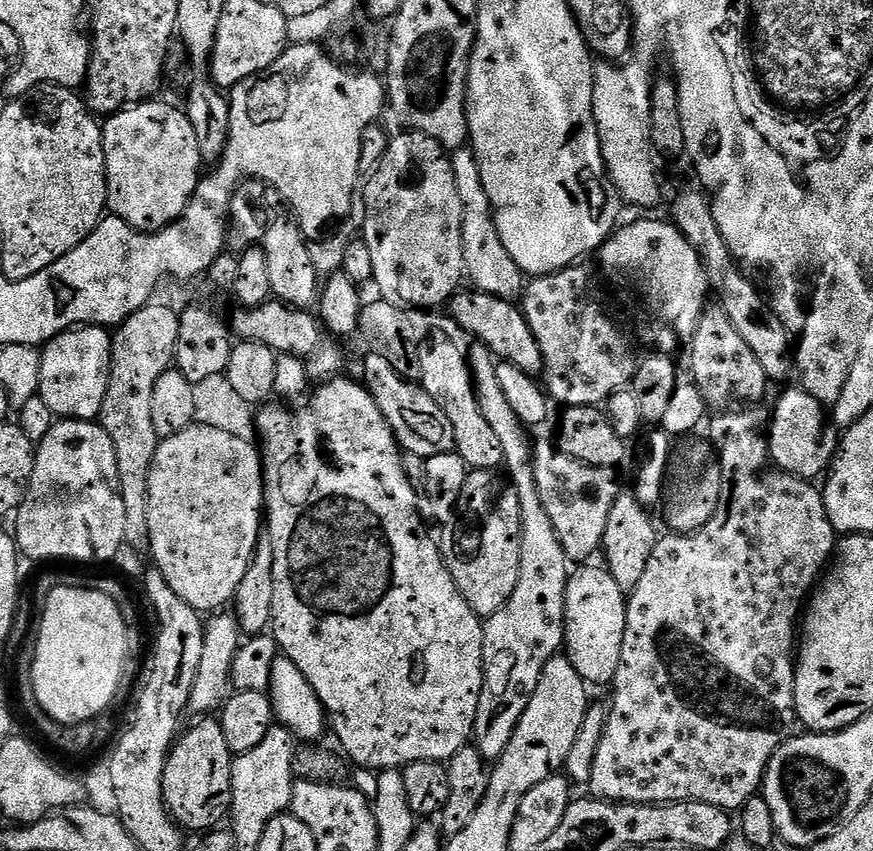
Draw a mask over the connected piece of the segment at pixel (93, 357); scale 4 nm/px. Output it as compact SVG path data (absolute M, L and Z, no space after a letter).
M77 326L58 334L43 345L40 353L42 374L40 375L40 397L50 406L58 418L66 420L95 421L102 410L102 398L106 398L106 386L112 365L112 336L104 326Z

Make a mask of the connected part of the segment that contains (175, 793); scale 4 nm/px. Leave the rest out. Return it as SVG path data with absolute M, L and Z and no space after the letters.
M200 718L197 724L192 724L188 729L183 729L182 735L172 745L168 754L168 761L164 767L164 805L173 820L181 829L192 834L204 834L215 829L220 819L229 815L232 807L232 761L234 759L230 746L226 746L226 737L222 735L222 726L219 719Z

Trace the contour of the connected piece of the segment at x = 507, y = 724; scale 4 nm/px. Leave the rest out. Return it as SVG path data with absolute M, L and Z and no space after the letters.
M476 342L473 348L467 349L468 366L472 369L472 382L476 385L476 400L480 403L486 423L494 430L498 442L502 446L502 468L510 481L512 489L518 494L520 507L520 561L518 562L518 586L514 586L514 594L499 608L495 614L483 621L484 626L484 681L480 705L476 715L474 746L484 755L485 761L495 762L506 750L514 730L518 726L518 718L530 706L530 698L538 687L538 678L542 678L542 670L550 658L557 655L564 646L564 607L566 606L566 586L570 575L570 561L566 550L562 550L562 542L554 530L554 522L550 522L550 514L546 514L546 506L542 506L542 498L538 498L538 482L534 478L534 440L528 437L529 429L514 414L510 402L506 402L506 393L498 386L498 363L486 345Z

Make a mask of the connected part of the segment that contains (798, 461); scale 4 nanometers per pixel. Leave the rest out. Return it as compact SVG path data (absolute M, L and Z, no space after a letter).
M803 387L788 388L776 400L770 412L768 454L771 463L781 472L801 478L823 477L838 451L838 432L830 423L823 406Z

